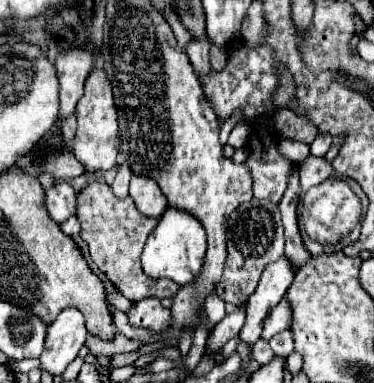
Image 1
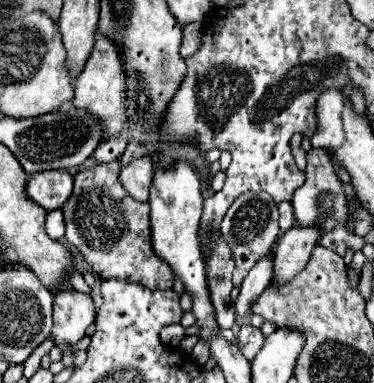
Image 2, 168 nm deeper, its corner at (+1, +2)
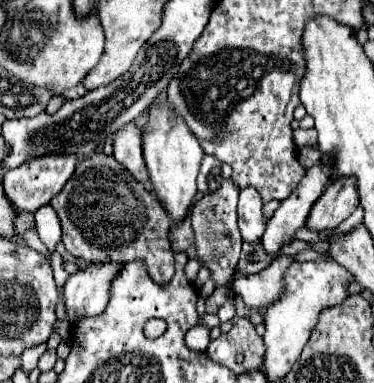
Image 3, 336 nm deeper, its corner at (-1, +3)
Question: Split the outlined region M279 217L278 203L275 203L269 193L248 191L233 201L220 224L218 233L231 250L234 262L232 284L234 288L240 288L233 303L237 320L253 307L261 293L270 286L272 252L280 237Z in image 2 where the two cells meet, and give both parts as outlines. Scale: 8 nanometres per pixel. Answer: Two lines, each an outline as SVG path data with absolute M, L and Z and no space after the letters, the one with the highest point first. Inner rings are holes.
M248 191L239 195L233 201L223 222L220 224L218 233L222 235L225 243L231 250L234 269L232 274L232 284L234 288L240 288L249 270L257 265L262 257L274 252L277 240L280 237L279 209L273 197L266 192Z
M266 254L265 257L249 270L240 287L236 299L234 299L234 311L236 319L241 319L249 309L257 302L258 297L265 291L267 286L270 286L273 268L273 254Z

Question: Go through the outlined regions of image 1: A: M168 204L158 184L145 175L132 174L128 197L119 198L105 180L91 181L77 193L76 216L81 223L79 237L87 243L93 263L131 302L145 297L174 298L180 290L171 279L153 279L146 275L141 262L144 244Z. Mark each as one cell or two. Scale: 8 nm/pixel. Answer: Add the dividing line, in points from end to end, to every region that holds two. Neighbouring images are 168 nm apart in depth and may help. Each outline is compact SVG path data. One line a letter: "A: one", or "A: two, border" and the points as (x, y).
A: two, border (129, 195), (138, 210), (143, 214), (157, 218)

